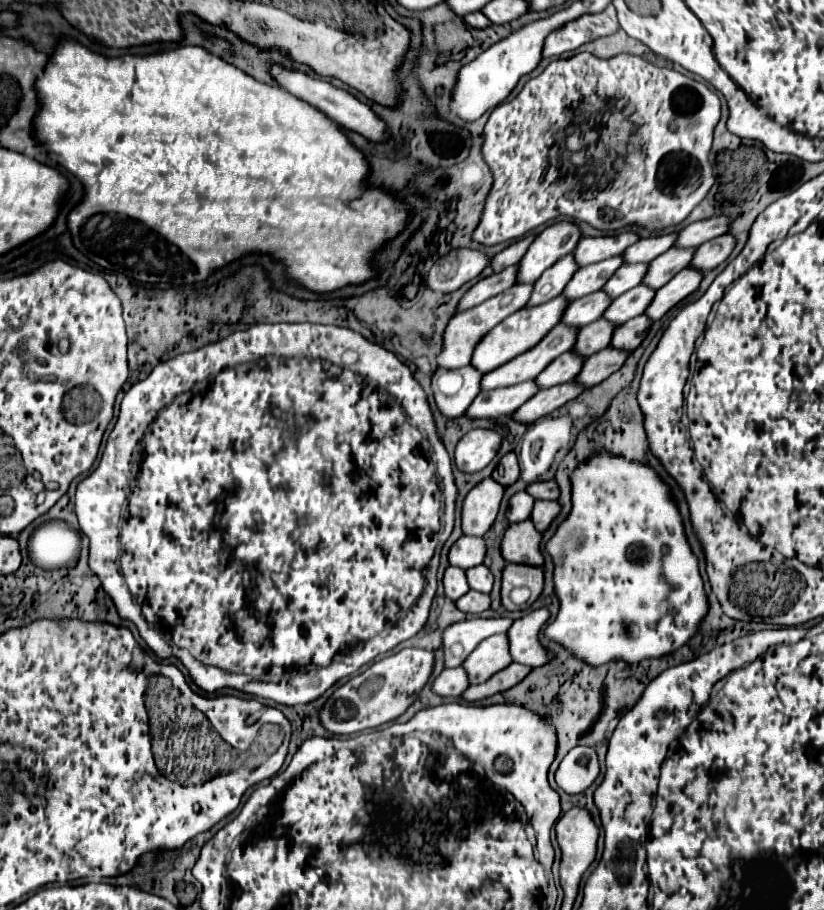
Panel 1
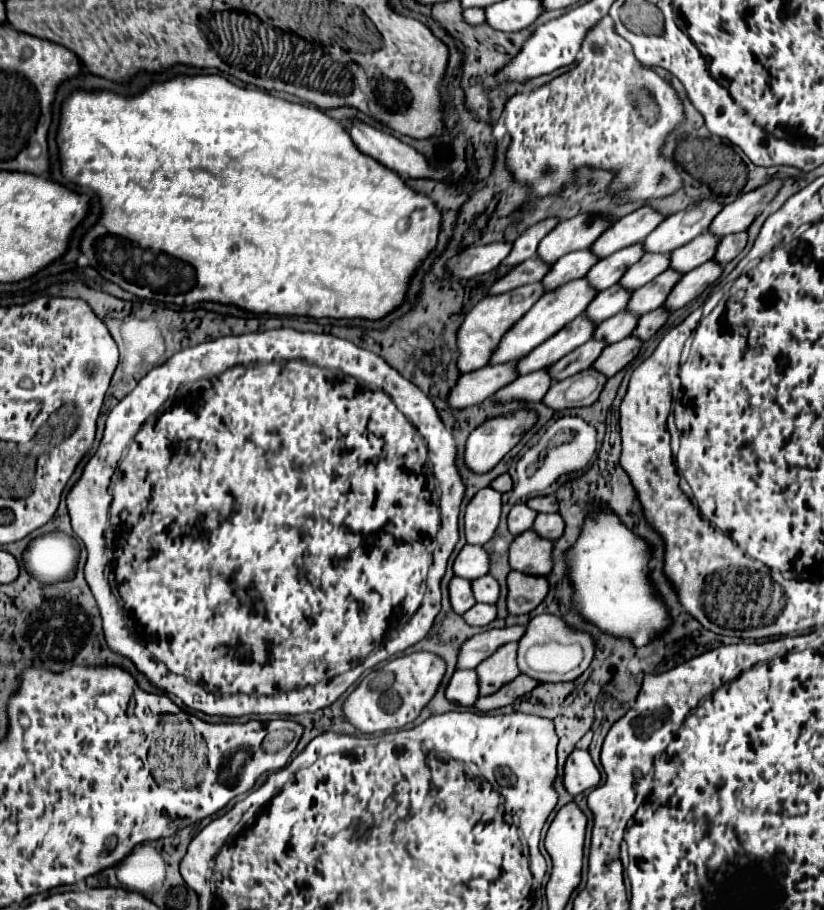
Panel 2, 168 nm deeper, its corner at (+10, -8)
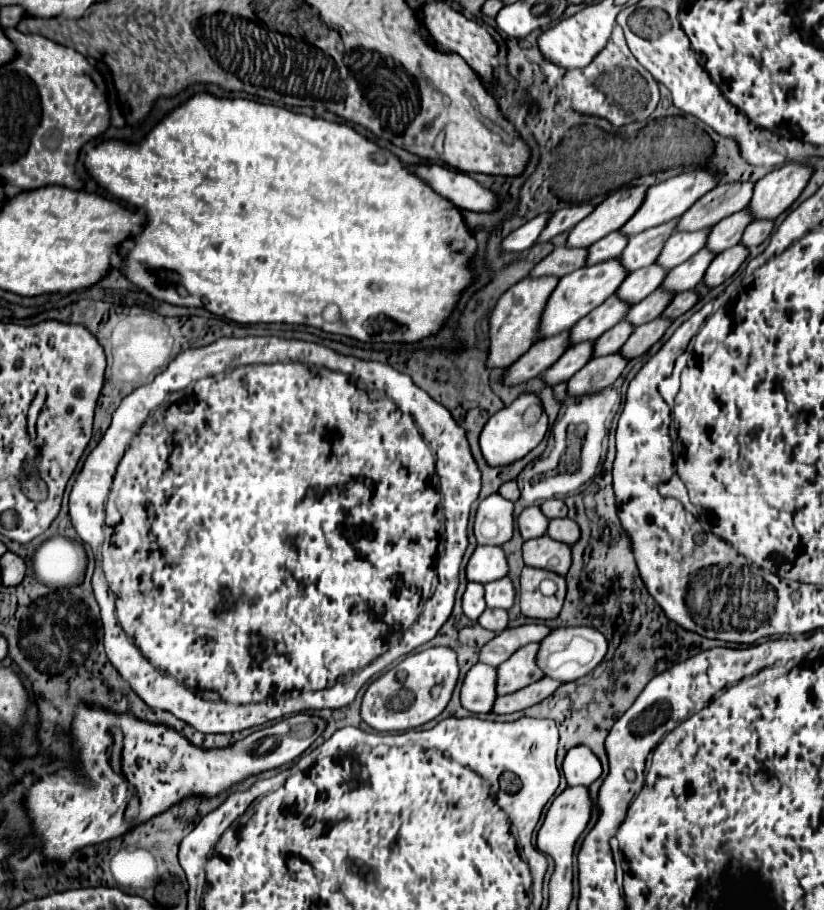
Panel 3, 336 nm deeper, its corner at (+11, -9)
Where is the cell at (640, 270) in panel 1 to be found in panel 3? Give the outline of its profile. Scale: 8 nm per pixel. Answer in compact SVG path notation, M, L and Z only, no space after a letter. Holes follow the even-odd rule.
M705 228L699 232L677 232L677 234L673 234L667 240L661 256L657 258L657 264L665 266L665 268L675 268L677 264L685 262L687 258L691 258L693 254L697 254L705 246L705 238L709 236L709 230L711 228Z

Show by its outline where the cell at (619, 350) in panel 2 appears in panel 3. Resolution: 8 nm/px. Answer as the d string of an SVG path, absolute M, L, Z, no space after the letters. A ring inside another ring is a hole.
M655 318L653 322L641 324L635 328L635 332L629 336L629 340L625 342L625 346L621 348L625 358L637 358L641 354L645 354L657 340L661 340L661 336L665 334L665 330L671 326L673 320L667 318Z

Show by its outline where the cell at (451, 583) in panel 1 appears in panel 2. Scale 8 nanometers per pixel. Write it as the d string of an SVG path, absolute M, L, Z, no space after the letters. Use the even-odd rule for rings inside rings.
M452 577L448 583L448 595L450 595L450 605L454 609L454 613L462 615L466 613L476 601L472 597L472 589L470 589L470 581L462 579L462 577Z

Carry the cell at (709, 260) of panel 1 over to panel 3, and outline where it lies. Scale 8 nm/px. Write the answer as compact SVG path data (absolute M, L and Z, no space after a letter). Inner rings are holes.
M755 220L755 222L751 222L751 224L747 226L747 230L745 230L745 234L743 234L741 244L749 246L749 248L759 246L761 242L765 242L765 240L771 236L773 224L775 224L773 220Z

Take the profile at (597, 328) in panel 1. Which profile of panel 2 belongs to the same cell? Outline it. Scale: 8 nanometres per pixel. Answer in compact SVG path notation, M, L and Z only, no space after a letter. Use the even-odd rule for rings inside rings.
M622 311L618 315L598 323L598 327L592 333L592 339L594 341L606 341L606 345L612 345L616 341L626 339L632 333L632 329L636 327L636 323L638 323L638 317Z

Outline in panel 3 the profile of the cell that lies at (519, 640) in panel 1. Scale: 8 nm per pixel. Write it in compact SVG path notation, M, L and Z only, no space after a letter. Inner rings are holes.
M579 626L579 628L557 628L551 632L549 638L543 640L537 664L545 672L545 676L561 680L561 682L573 682L575 678L585 676L591 672L607 654L607 640L605 636L591 626Z

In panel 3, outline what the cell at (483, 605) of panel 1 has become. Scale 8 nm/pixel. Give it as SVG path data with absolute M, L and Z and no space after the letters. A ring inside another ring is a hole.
M487 608L479 618L479 624L483 628L487 628L487 630L493 630L493 632L503 632L507 628L507 622L509 622L507 610L491 610L491 608Z

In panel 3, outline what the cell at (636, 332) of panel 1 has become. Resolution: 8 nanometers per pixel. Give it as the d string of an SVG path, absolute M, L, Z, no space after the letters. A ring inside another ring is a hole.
M685 290L685 292L681 292L681 294L675 296L675 300L667 306L665 314L661 314L661 316L665 316L665 318L677 318L677 316L685 314L687 310L691 310L697 304L697 300L699 300L697 290Z

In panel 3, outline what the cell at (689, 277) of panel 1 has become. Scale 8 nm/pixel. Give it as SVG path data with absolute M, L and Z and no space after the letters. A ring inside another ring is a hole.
M737 244L729 250L723 250L721 254L717 254L717 258L707 268L705 284L707 286L723 284L727 278L731 278L741 268L741 264L747 260L747 256L749 256L749 248L743 244Z

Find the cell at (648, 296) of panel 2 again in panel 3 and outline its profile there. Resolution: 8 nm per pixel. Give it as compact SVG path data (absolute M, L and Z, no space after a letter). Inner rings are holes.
M705 248L699 250L687 262L675 266L661 286L669 288L673 292L685 292L685 290L695 288L697 284L703 282L705 268L709 268L709 264L713 262L713 258L715 258L715 254L711 250L705 250Z

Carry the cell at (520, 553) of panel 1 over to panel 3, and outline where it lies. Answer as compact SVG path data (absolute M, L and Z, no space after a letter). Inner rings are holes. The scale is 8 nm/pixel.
M549 536L533 538L523 544L523 560L525 560L525 566L545 568L545 570L557 572L559 576L565 576L569 572L571 546L557 542Z

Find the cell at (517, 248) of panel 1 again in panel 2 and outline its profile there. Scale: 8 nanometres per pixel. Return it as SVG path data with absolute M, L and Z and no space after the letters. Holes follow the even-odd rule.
M544 219L536 225L532 225L530 229L526 229L514 243L512 243L512 251L508 253L508 257L502 261L502 265L514 267L530 257L536 255L536 247L542 241L544 235L548 235L552 231L552 227L558 223L558 219Z

